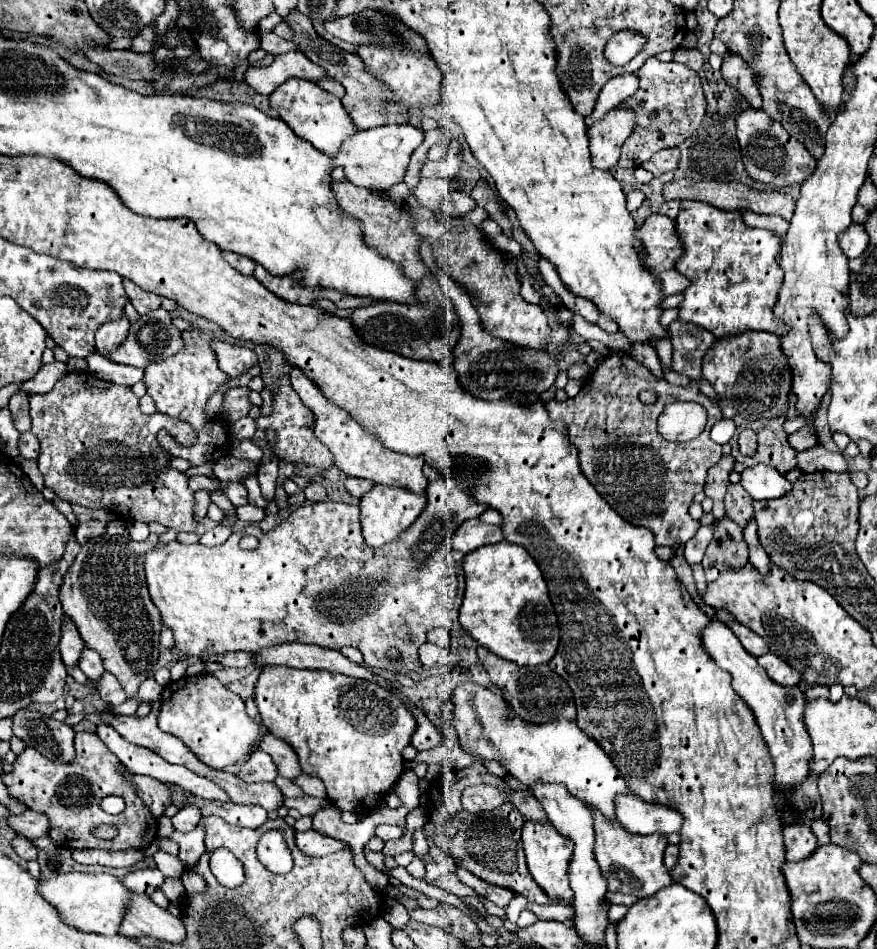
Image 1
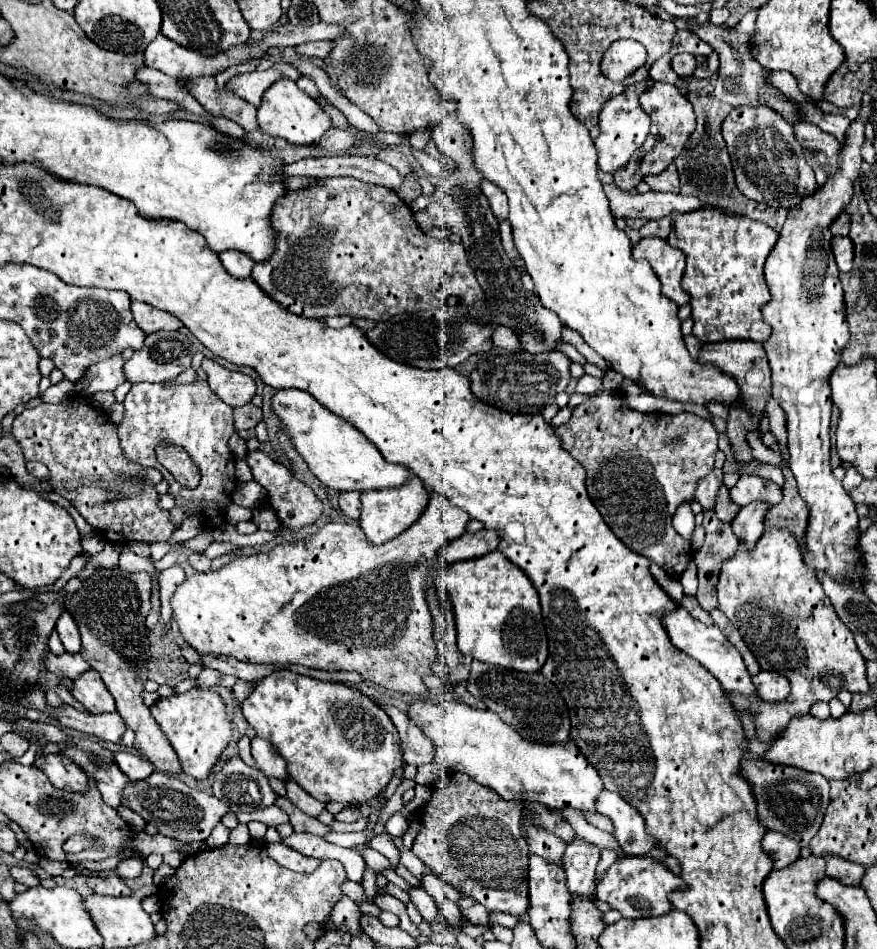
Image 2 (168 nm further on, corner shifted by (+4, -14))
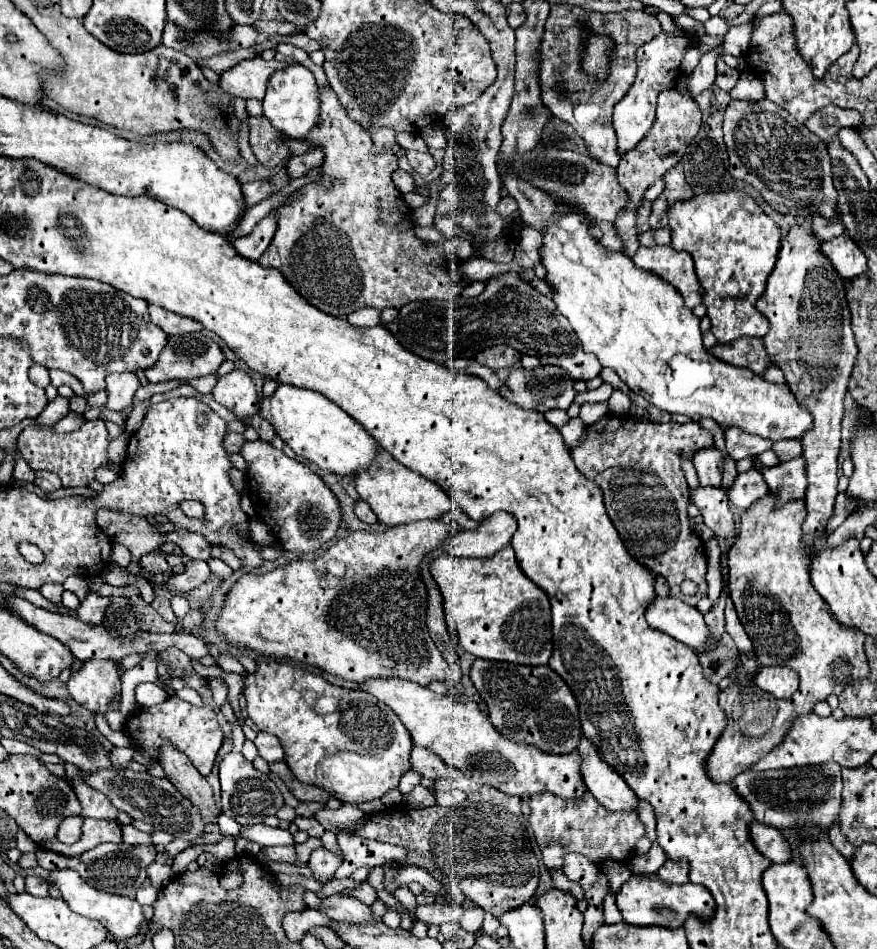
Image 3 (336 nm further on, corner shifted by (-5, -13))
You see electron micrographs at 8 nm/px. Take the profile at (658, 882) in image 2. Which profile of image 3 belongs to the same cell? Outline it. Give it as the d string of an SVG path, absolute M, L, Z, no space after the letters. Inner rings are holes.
M657 874L651 876L631 876L621 892L617 894L617 908L623 914L623 922L631 926L665 926L669 930L683 928L683 922L689 914L707 922L713 918L715 900L709 890L701 884L667 884Z

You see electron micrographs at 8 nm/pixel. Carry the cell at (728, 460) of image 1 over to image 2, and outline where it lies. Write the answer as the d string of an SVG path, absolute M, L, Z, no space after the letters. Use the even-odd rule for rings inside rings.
M714 469L700 481L700 489L696 489L694 497L704 507L704 511L712 511L714 509L718 489L722 487L722 477L724 477L722 469Z

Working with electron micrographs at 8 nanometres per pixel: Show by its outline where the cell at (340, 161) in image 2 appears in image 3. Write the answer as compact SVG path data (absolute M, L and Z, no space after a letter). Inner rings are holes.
M257 180L257 182L241 184L241 192L243 192L243 198L245 198L245 206L251 208L257 202L265 200L269 196L269 188L271 188L271 182L267 182L267 180Z

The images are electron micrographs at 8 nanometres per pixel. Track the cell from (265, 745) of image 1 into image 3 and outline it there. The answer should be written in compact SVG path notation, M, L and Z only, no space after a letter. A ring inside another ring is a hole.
M257 732L257 738L255 738L255 746L259 750L259 756L267 762L279 762L283 760L283 748L279 744L279 740L273 736L273 734L267 734L267 732Z

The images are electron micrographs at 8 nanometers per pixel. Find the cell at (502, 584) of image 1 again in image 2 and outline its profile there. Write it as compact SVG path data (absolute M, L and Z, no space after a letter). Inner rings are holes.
M500 551L446 567L438 577L438 589L452 601L458 649L464 655L522 673L536 673L542 669L548 659L548 637L536 589L528 575L524 575L520 567L514 567Z

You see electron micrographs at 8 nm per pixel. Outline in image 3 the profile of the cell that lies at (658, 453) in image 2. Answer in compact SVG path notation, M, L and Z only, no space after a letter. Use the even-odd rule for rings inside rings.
M605 414L599 422L593 426L587 426L585 436L581 438L579 446L571 450L571 456L575 460L575 466L579 472L593 480L605 498L605 508L607 514L617 528L627 552L643 564L651 574L659 574L667 580L669 584L669 594L675 598L681 598L683 602L689 602L691 606L697 606L697 602L707 596L707 558L705 558L705 546L701 538L693 532L689 526L689 486L685 480L685 474L681 470L681 454L685 454L689 460L693 458L693 450L697 446L713 446L713 436L709 430L703 430L697 422L639 422L635 418L615 418L611 414ZM689 578L699 586L699 592L695 596L683 596L681 594L681 582Z

